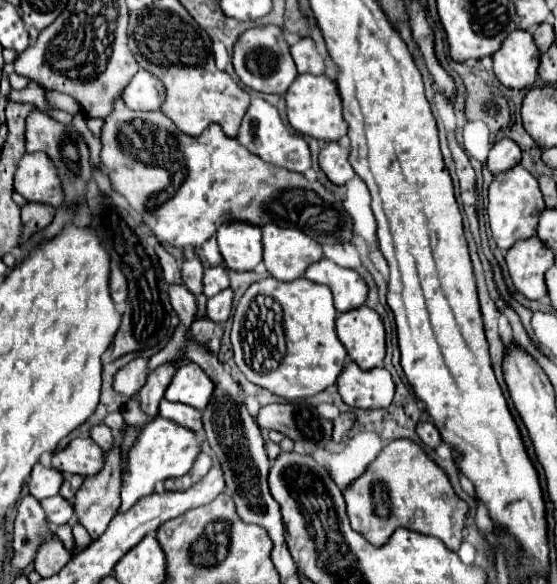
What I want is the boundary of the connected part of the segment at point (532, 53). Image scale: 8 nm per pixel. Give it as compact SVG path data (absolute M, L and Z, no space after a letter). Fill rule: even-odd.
M514 30L494 54L494 74L506 88L530 88L536 80L540 52L526 30Z

